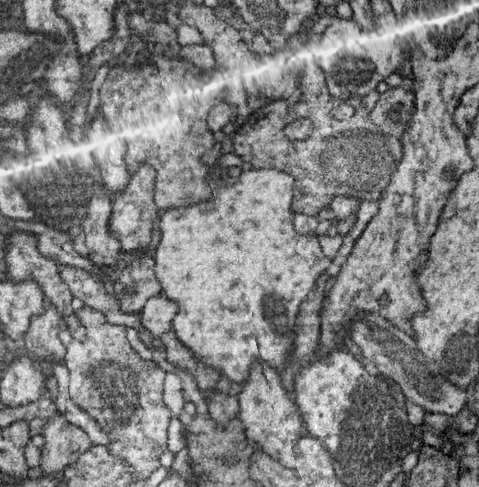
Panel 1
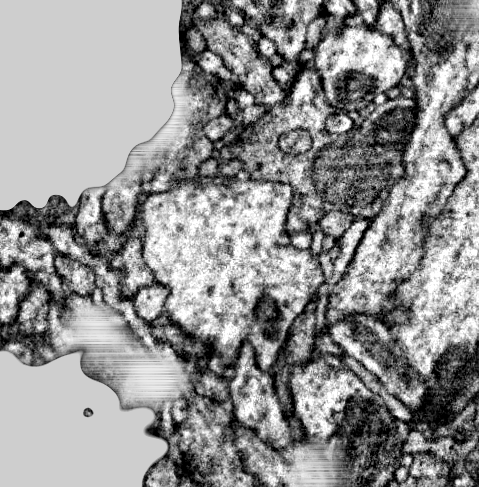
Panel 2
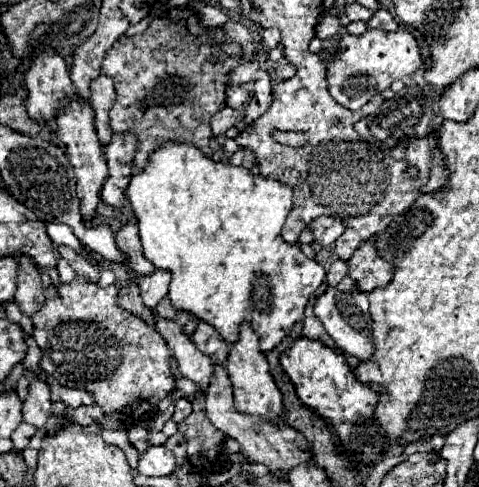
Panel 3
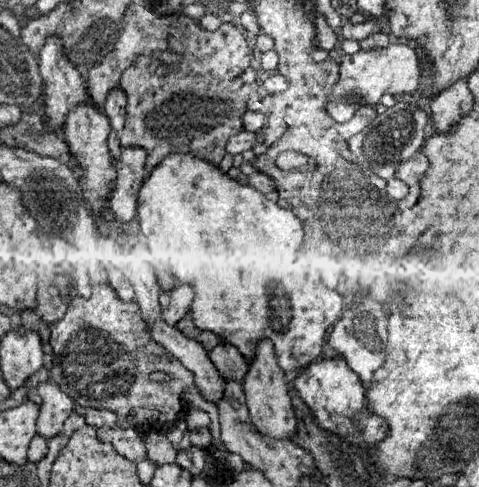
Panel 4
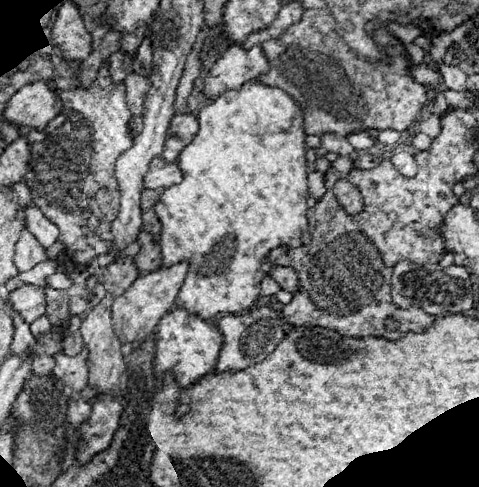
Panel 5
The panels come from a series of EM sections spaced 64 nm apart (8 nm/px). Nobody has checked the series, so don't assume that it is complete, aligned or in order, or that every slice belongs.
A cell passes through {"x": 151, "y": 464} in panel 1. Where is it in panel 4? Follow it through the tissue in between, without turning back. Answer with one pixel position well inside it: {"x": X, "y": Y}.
{"x": 103, "y": 355}

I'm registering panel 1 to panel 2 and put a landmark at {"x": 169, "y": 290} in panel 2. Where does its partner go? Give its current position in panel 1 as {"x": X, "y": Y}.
{"x": 178, "y": 298}

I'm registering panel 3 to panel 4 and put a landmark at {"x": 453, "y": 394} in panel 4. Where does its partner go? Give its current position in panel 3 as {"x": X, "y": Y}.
{"x": 435, "y": 360}

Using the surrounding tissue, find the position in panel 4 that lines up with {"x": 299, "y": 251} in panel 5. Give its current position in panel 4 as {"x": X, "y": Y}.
{"x": 307, "y": 236}

